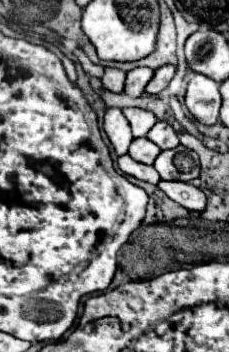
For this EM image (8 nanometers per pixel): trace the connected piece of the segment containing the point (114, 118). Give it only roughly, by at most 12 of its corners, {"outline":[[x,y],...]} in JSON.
{"outline":[[107,109],[105,129],[115,153],[125,155],[133,137],[121,109]]}

